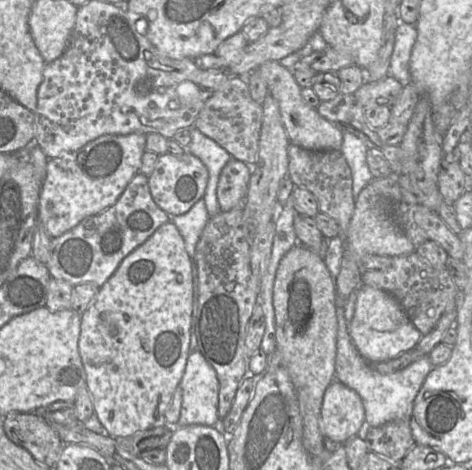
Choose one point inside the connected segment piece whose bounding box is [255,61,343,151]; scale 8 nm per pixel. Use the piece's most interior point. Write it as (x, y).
(305, 127)

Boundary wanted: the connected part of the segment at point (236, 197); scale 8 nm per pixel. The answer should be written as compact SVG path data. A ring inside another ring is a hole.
M232 158L222 169L217 186L220 211L226 212L245 201L251 174L248 165Z

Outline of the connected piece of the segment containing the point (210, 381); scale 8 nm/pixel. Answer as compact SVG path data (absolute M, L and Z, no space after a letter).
M198 350L188 355L179 386L182 405L177 426L217 426L220 423L216 372Z

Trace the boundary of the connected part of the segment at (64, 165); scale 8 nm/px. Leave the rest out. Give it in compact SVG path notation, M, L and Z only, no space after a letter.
M103 135L81 149L48 159L38 201L38 220L51 238L57 238L88 217L113 206L132 178L140 173L146 135Z

